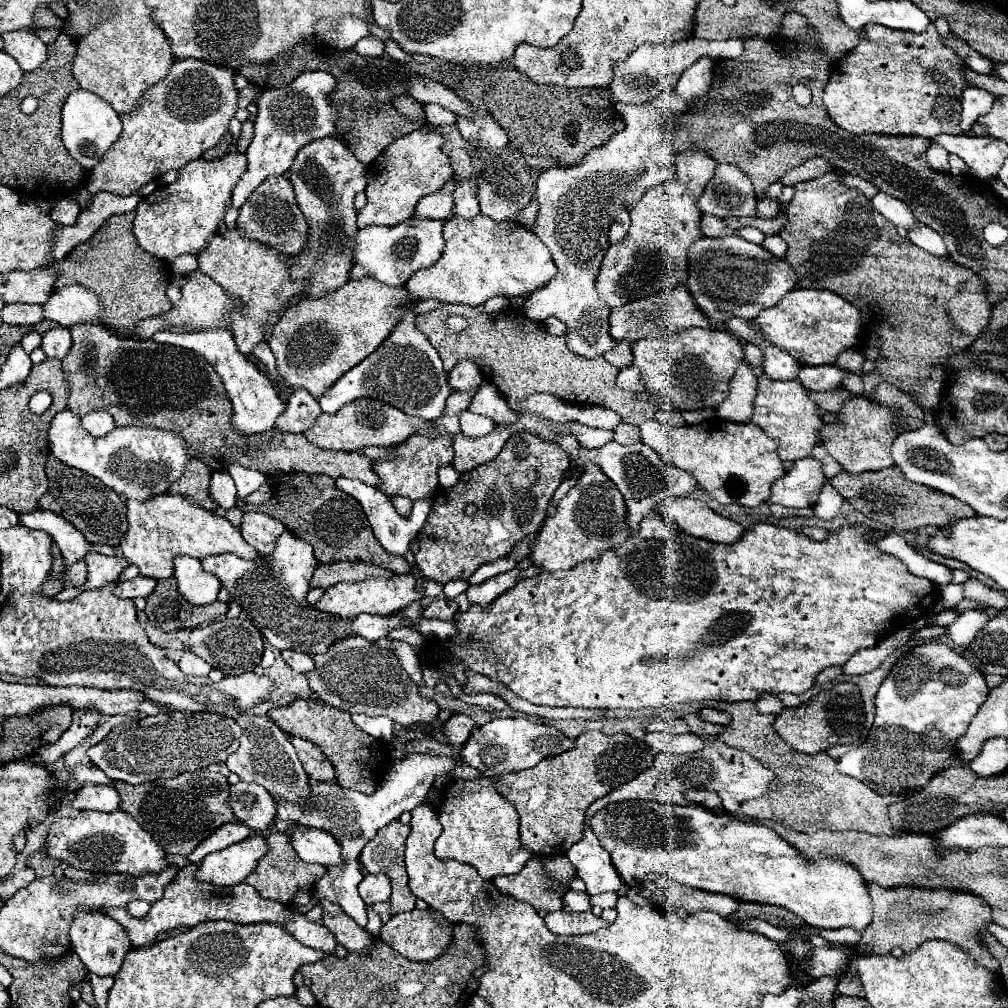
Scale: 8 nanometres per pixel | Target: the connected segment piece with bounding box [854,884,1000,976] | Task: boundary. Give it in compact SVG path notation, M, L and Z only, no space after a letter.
M876 884L870 886L870 896L874 904L874 918L864 930L858 948L858 954L890 954L894 946L902 948L904 954L914 952L926 940L946 940L956 944L960 950L970 954L980 966L986 966L992 974L998 972L996 958L980 942L978 932L992 922L992 910L986 902L968 892L948 892L948 890L918 890L918 888L896 888L884 890Z

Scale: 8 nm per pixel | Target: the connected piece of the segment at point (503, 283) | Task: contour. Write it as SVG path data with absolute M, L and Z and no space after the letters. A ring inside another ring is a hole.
M482 214L472 222L450 218L444 224L444 240L446 246L440 260L414 272L406 282L412 298L436 298L448 304L480 306L492 296L532 294L534 290L546 286L556 274L550 254L544 254L546 246L514 220L496 222Z

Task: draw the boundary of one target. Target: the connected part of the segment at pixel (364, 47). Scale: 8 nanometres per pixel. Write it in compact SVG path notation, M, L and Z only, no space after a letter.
M366 36L366 38L362 38L354 46L354 50L358 54L362 54L362 56L374 56L374 58L378 58L378 56L384 54L384 42L378 40L378 38L374 38L374 36Z

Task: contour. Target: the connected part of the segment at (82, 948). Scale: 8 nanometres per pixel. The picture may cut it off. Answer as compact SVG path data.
M78 906L74 912L74 920L70 926L70 946L72 952L78 954L78 958L82 960L82 964L86 966L88 972L98 974L98 976L114 976L118 974L124 956L130 950L130 940L126 936L126 930L110 916L104 916L102 912L88 912L86 906Z

